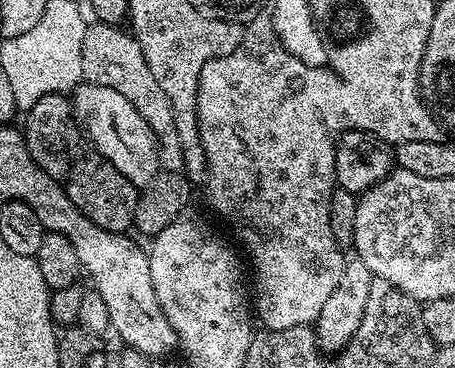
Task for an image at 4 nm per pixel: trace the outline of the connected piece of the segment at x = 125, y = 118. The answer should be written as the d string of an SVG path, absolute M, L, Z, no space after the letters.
M81 82L72 93L71 105L74 108L74 118L82 127L94 150L101 157L108 159L124 179L133 183L135 189L141 191L154 182L160 172L158 163L158 142L154 133L144 123L144 115L140 115L120 91L112 87L94 82Z

